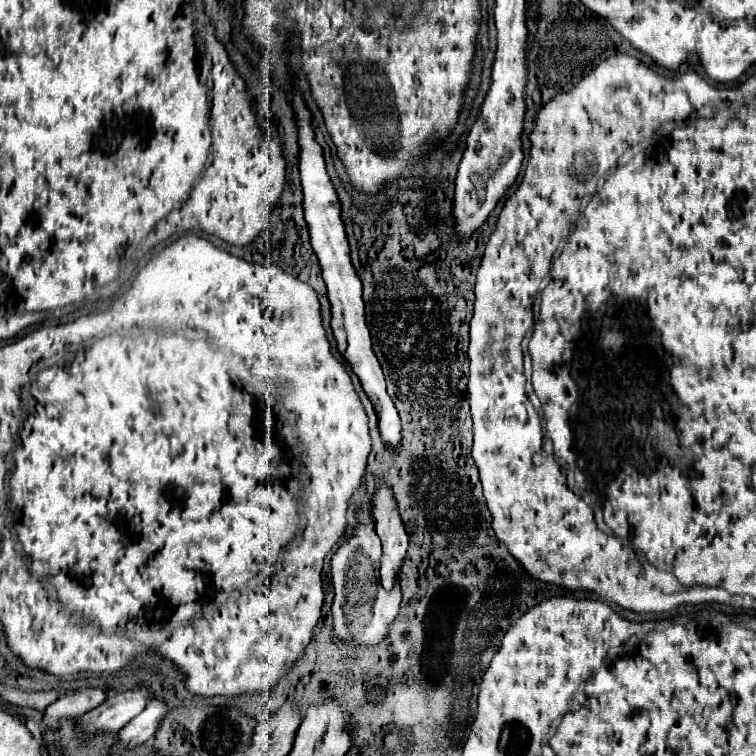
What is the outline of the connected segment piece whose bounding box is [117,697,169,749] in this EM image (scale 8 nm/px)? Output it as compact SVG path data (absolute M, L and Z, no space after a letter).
M157 697L151 699L147 703L147 707L117 733L119 735L119 747L131 749L131 747L141 745L147 739L155 737L155 733L161 727L161 721L167 715L167 711L169 711L169 707L163 699L157 699Z

